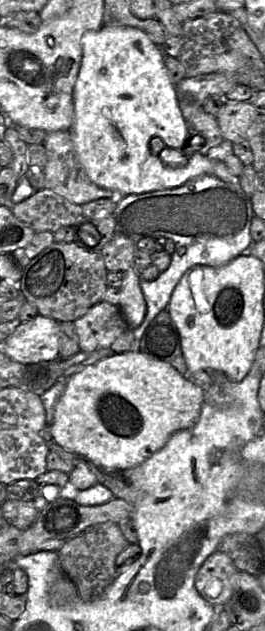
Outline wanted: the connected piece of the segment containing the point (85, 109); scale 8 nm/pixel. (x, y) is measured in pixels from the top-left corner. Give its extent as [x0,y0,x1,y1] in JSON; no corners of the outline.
[70,25,239,194]

